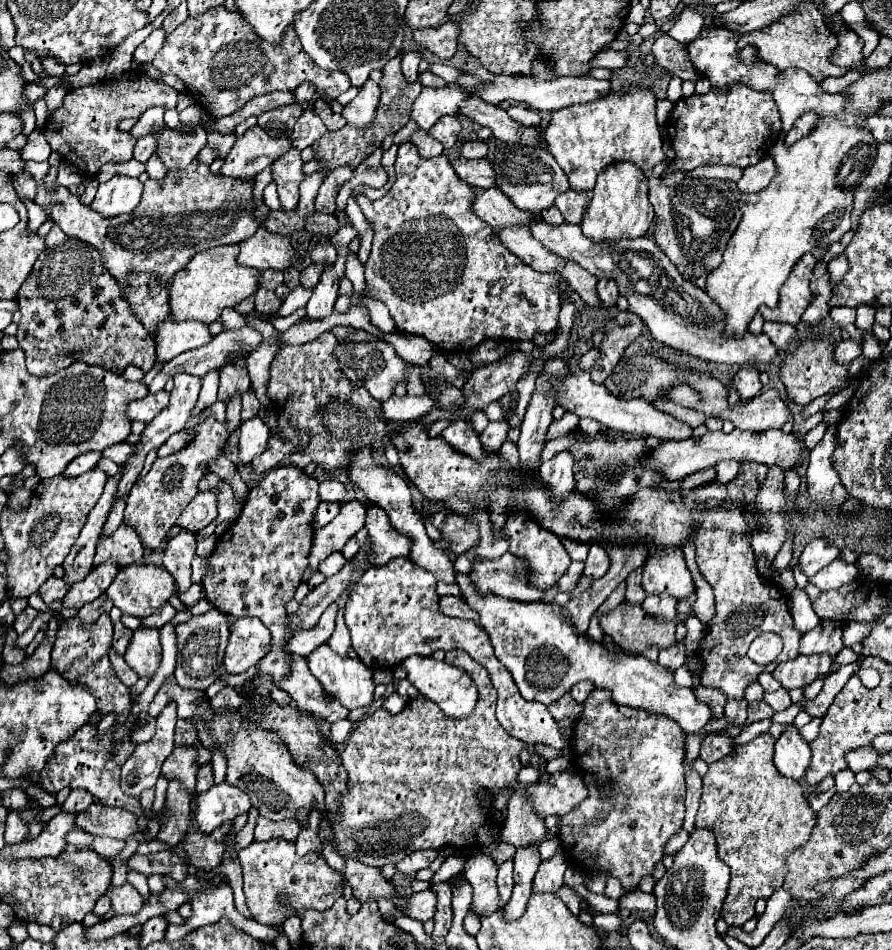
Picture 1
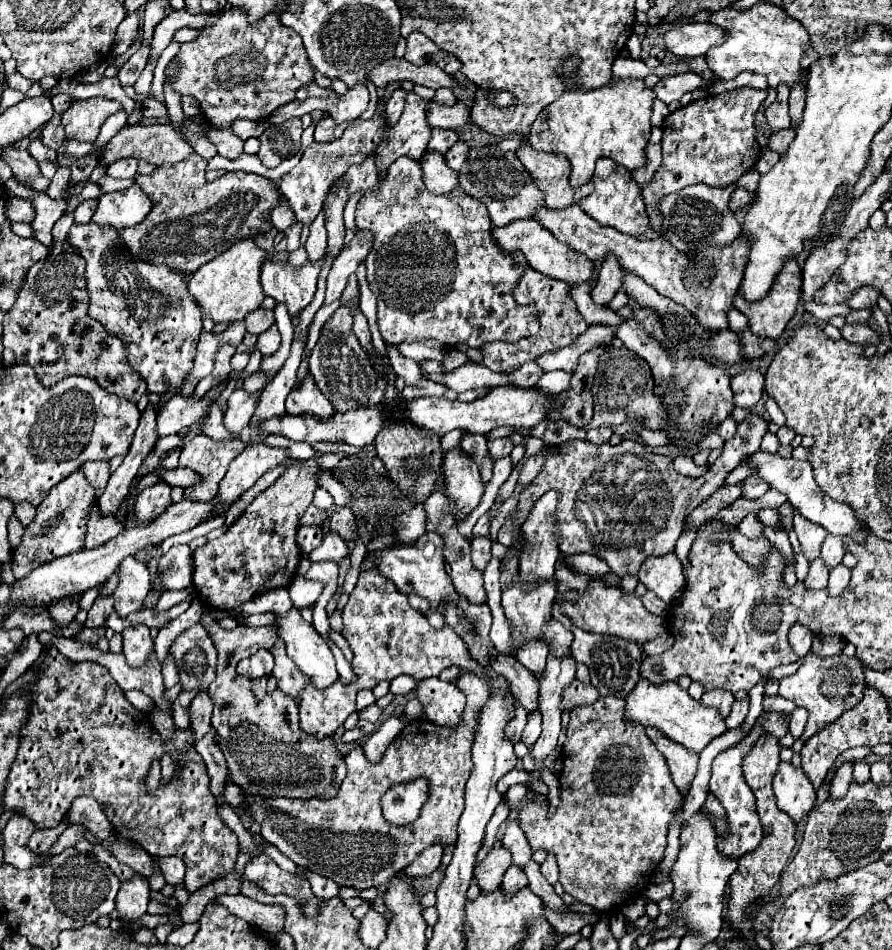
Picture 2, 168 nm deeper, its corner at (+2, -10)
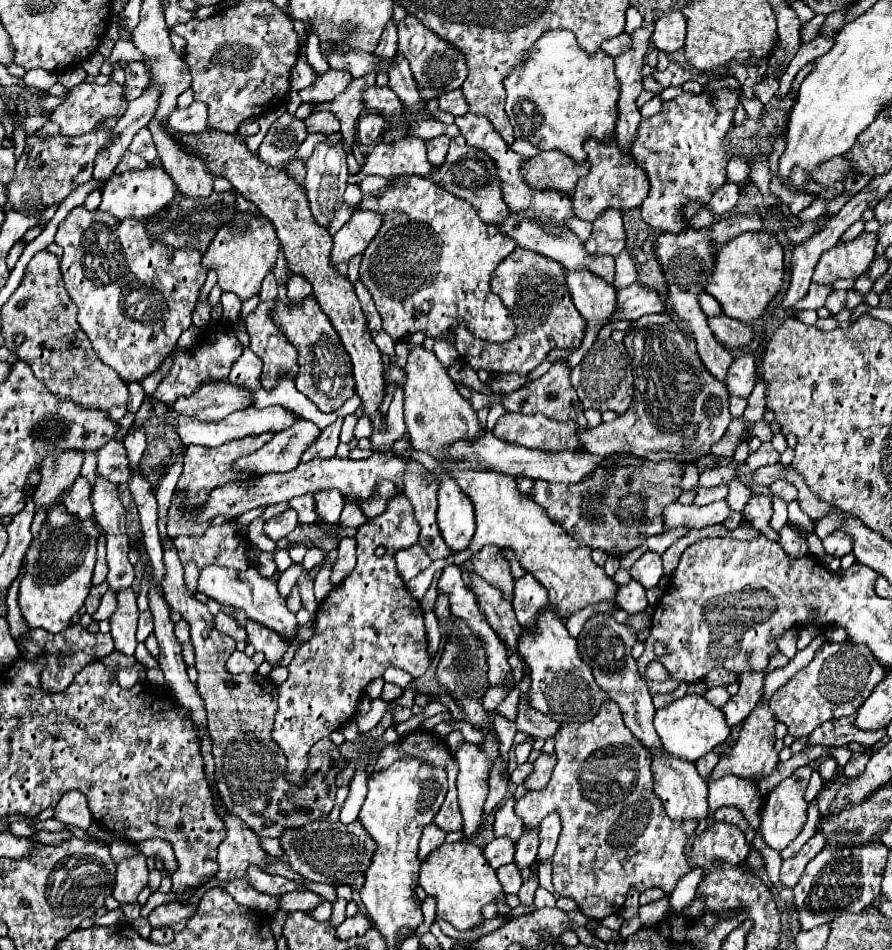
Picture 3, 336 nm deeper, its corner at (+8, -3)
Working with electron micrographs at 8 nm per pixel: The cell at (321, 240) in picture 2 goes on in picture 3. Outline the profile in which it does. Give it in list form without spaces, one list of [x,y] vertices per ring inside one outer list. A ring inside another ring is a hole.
[[[292,274],[290,280],[288,280],[288,298],[290,298],[294,304],[298,304],[302,298],[306,298],[306,296],[310,296],[310,294],[312,294],[310,282],[306,282],[302,276]]]

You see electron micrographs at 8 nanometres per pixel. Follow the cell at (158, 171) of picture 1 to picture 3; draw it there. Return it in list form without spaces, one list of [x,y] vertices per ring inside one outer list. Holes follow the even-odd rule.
[[[140,128],[140,132],[136,132],[136,136],[132,138],[128,150],[134,152],[134,154],[140,154],[148,164],[158,160],[156,146],[152,144],[152,132],[148,132],[148,128]]]

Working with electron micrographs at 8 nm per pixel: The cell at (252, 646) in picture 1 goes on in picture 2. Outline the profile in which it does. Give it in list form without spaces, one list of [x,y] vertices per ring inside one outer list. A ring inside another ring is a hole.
[[[260,649],[254,655],[242,659],[236,667],[236,671],[248,679],[258,679],[262,675],[270,675],[274,667],[274,655],[270,655],[268,649]]]

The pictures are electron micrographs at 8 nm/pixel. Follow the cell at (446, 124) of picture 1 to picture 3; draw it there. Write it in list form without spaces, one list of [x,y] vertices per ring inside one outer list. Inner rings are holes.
[[[428,118],[428,120],[412,122],[412,124],[410,124],[408,134],[418,136],[418,138],[422,138],[422,140],[426,140],[426,142],[428,142],[428,140],[432,140],[432,138],[436,138],[436,136],[456,138],[458,128],[456,128],[456,124],[442,124],[442,122],[436,122],[436,120]]]

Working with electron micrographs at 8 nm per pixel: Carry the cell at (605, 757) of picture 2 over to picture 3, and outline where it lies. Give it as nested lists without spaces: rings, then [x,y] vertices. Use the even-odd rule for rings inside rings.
[[[614,700],[600,708],[600,714],[584,724],[564,724],[556,734],[556,766],[552,778],[544,790],[530,790],[516,802],[516,814],[526,826],[536,826],[550,812],[560,814],[562,832],[552,858],[552,884],[560,896],[572,898],[578,910],[590,920],[604,920],[610,914],[618,914],[626,902],[628,890],[636,888],[644,892],[648,888],[662,888],[664,894],[672,894],[676,882],[688,874],[688,862],[684,846],[697,828],[694,820],[674,822],[666,816],[662,802],[652,790],[650,754],[648,748],[636,740],[636,736],[624,726],[622,714]]]

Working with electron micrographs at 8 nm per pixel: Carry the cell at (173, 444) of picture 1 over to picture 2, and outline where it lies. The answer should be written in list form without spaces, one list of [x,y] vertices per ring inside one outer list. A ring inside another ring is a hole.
[[[206,435],[194,437],[186,447],[182,447],[178,465],[190,467],[198,473],[199,480],[186,488],[186,498],[191,501],[210,501],[218,493],[218,483],[228,471],[230,461],[244,449],[240,439],[214,443]]]

